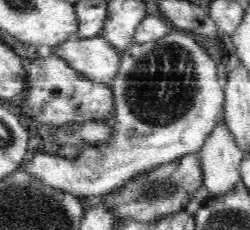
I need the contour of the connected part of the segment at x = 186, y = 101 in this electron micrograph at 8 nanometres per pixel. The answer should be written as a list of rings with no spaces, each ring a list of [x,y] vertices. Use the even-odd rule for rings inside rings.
[[[171,31],[167,35],[148,41],[129,45],[121,52],[121,63],[117,77],[109,83],[114,94],[116,115],[113,137],[105,145],[91,146],[76,153],[65,153],[60,148],[53,155],[35,153],[29,160],[20,164],[34,178],[39,178],[55,189],[73,193],[79,199],[90,196],[106,196],[117,188],[123,188],[128,181],[141,173],[147,173],[159,165],[171,164],[181,157],[201,151],[213,129],[220,123],[224,109],[224,77],[218,74],[215,61],[211,59],[203,45],[199,45],[193,35]]]

